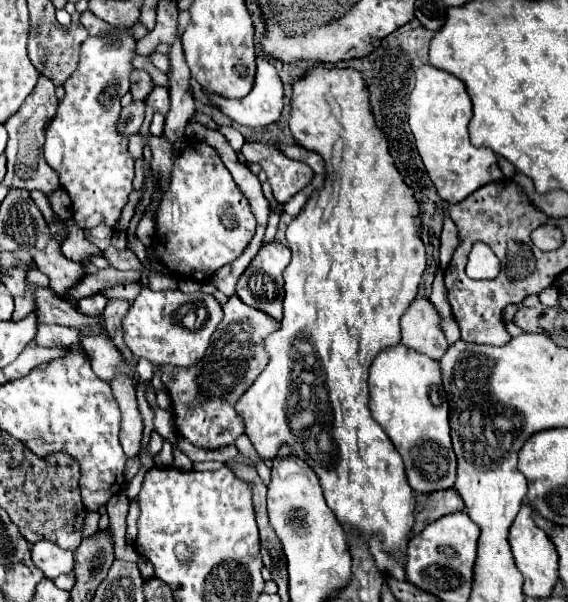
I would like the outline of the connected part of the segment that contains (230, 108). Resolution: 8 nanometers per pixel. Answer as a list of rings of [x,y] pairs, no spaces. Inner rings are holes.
[[[260,53],[256,60],[256,78],[254,78],[254,86],[250,90],[250,94],[246,94],[244,98],[224,98],[220,94],[208,92],[204,90],[204,94],[208,96],[208,100],[212,104],[216,104],[220,108],[220,112],[224,112],[226,116],[230,116],[234,122],[244,124],[244,126],[252,126],[252,128],[262,128],[268,126],[272,122],[278,120],[280,112],[282,112],[282,98],[284,98],[284,88],[280,82],[280,76],[276,76],[276,68],[272,66],[271,61]]]

